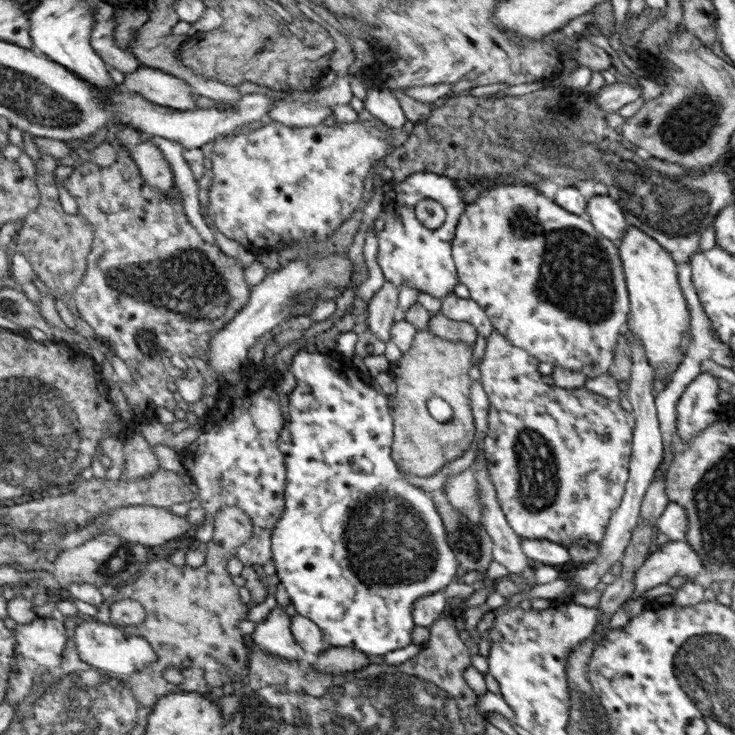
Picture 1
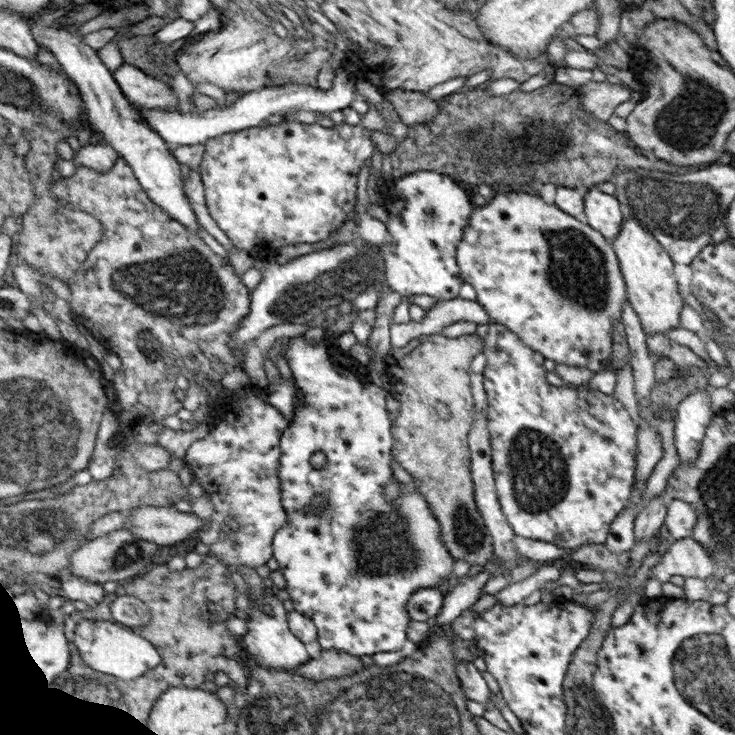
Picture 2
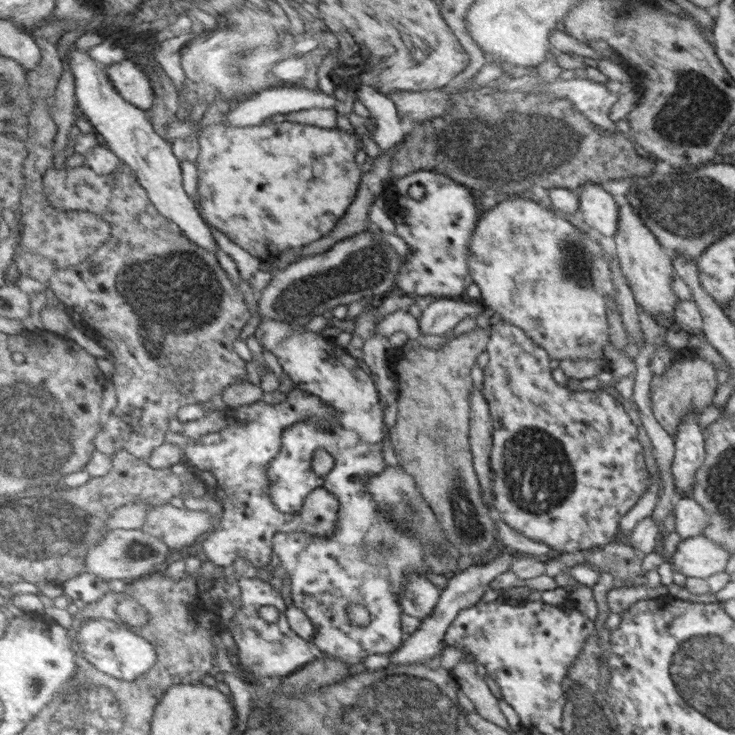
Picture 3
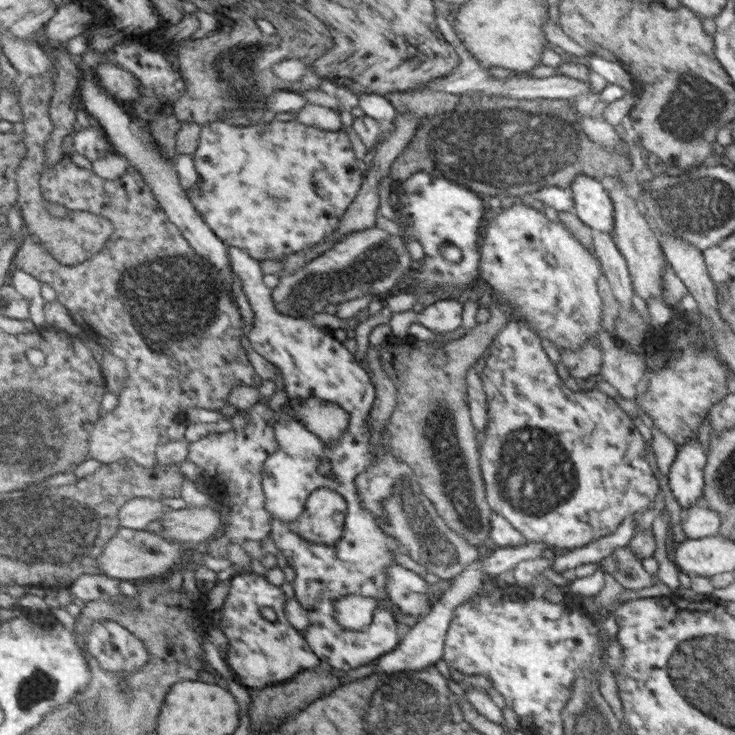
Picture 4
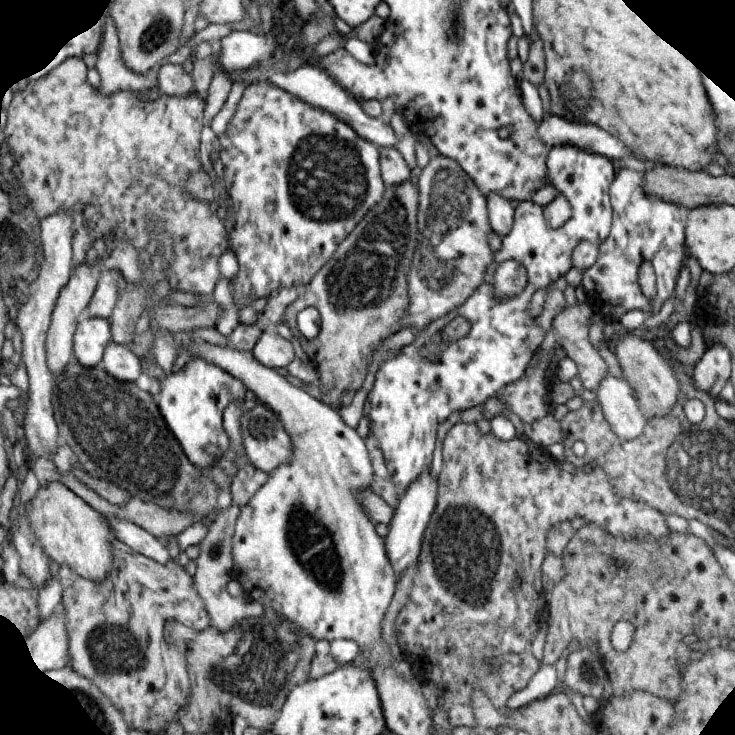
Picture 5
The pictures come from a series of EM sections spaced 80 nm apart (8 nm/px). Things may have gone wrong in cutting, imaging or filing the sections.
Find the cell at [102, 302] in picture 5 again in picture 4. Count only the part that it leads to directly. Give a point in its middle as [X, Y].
[620, 281]

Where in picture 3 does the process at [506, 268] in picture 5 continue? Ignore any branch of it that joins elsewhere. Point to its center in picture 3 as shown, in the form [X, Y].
[239, 456]

